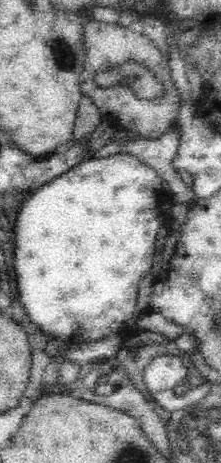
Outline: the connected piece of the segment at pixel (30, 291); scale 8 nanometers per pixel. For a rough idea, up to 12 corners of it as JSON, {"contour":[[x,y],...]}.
{"contour":[[132,154],[30,191],[16,283],[57,339],[116,335],[154,259]]}

